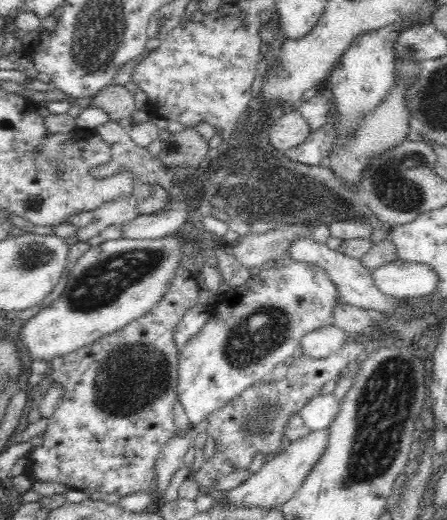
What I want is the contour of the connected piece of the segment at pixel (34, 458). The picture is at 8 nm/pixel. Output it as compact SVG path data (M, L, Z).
M180 263L172 275L168 291L146 315L90 345L50 361L51 381L63 385L65 395L62 403L49 417L47 428L43 431L42 444L33 447L26 455L26 473L30 479L34 482L61 483L69 489L88 494L101 491L123 496L153 488L158 456L177 430L173 408L177 401L179 350L173 339L178 321L186 311L198 304L200 288L193 275L190 269Z

